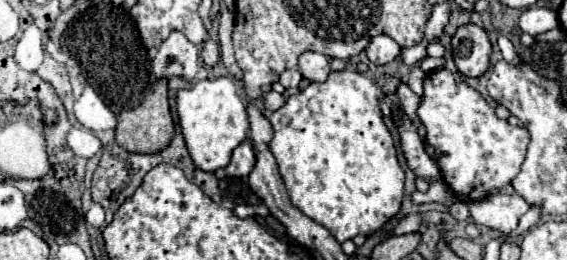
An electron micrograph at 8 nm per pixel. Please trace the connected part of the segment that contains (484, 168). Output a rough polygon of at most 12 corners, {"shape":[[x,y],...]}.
{"shape":[[448,69],[416,115],[442,181],[472,203],[510,185],[528,131]]}

